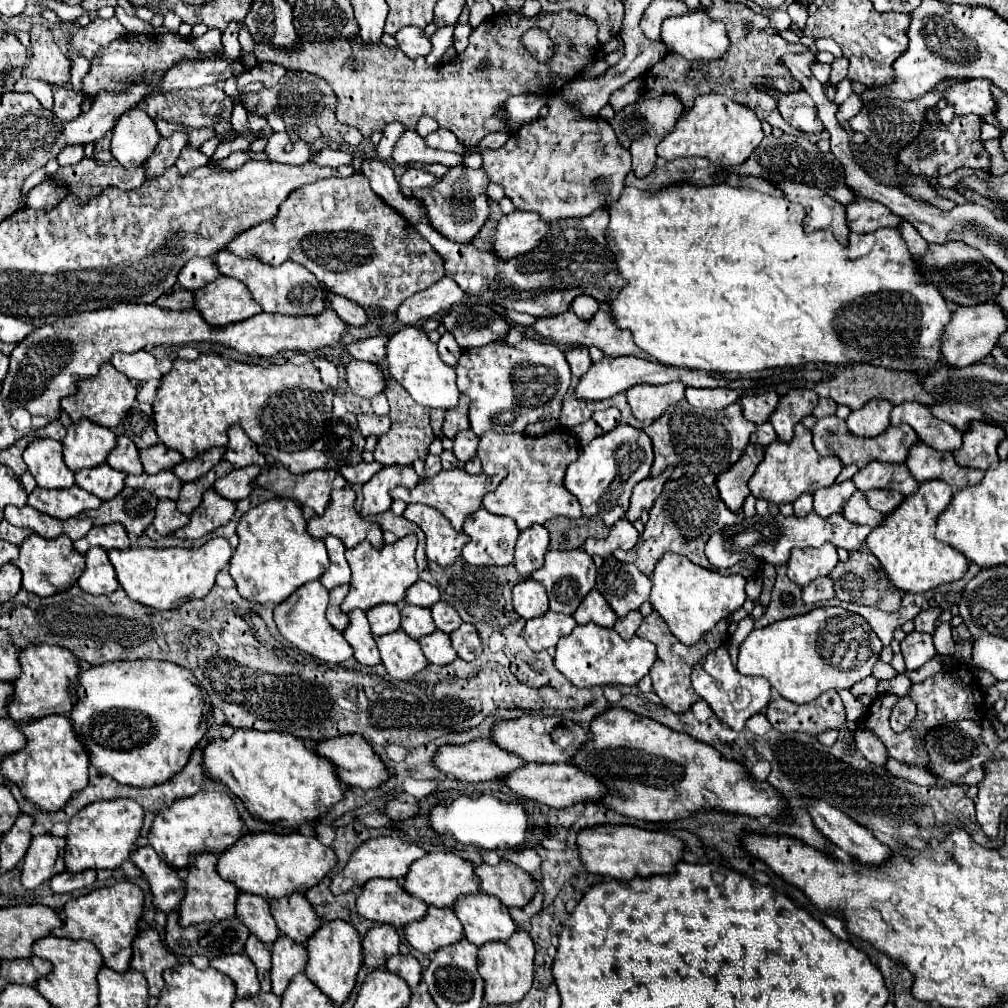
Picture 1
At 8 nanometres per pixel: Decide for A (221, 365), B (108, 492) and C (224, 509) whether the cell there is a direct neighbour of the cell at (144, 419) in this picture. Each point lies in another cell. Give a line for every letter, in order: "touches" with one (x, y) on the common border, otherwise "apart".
A: touches (154, 423)
B: apart
C: apart

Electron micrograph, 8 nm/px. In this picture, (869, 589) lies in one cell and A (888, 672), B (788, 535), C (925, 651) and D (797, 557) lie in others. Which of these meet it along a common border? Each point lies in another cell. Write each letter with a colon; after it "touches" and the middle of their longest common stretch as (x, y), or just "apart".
A: apart
B: touches (854, 551)
C: apart
D: touches (833, 567)

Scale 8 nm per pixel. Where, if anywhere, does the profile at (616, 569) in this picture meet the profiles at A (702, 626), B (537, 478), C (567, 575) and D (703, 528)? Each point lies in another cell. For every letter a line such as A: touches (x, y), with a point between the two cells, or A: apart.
A: touches (650, 588)
B: apart
C: touches (596, 577)
D: touches (633, 564)

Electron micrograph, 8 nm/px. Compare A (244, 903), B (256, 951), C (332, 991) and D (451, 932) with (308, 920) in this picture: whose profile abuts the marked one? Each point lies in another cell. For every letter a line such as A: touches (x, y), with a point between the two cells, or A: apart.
A: touches (273, 918)
B: apart
C: touches (313, 933)
D: apart

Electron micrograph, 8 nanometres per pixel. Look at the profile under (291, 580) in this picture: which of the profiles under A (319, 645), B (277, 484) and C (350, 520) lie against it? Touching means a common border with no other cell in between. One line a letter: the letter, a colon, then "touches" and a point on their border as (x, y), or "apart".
A: touches (296, 589)
B: touches (290, 499)
C: touches (310, 534)

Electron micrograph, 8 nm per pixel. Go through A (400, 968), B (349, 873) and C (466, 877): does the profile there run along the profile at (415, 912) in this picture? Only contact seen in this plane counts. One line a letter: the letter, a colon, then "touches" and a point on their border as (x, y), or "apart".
A: apart
B: touches (381, 877)
C: touches (410, 893)

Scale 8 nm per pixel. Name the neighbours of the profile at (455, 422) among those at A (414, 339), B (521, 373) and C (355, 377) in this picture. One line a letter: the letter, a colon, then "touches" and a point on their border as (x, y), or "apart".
A: touches (456, 404)
B: touches (468, 407)
C: apart

